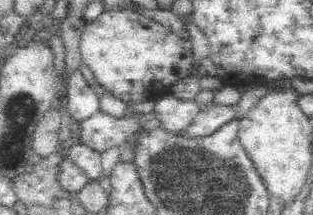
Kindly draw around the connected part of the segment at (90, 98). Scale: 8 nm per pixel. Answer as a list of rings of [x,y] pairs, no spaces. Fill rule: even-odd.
[[[79,67],[71,68],[68,82],[65,84],[68,98],[67,109],[72,121],[84,120],[99,110],[99,95],[88,84]]]

